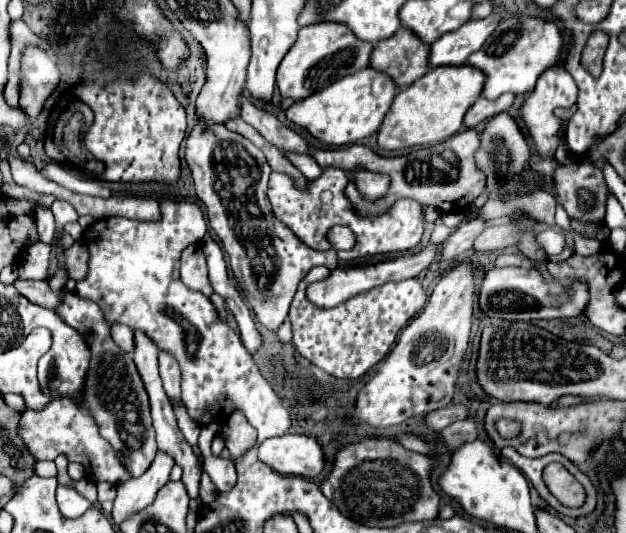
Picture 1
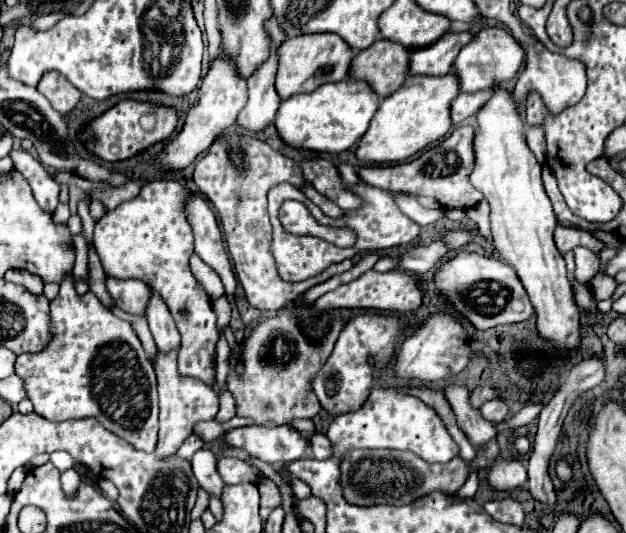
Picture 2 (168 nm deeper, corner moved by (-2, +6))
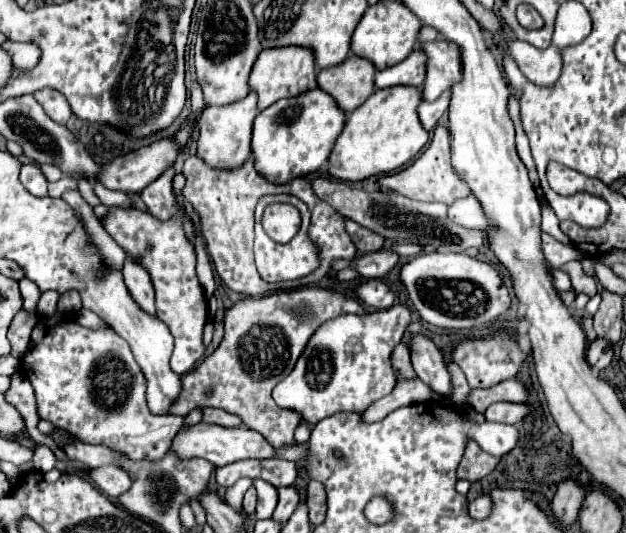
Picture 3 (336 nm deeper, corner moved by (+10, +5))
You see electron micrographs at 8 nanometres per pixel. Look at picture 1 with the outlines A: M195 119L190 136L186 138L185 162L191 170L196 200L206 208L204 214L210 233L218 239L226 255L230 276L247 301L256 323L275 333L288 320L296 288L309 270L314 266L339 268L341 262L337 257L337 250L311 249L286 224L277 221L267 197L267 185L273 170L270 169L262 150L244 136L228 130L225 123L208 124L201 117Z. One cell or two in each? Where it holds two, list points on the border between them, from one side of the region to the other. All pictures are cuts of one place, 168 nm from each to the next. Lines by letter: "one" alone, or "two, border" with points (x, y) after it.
A: one

